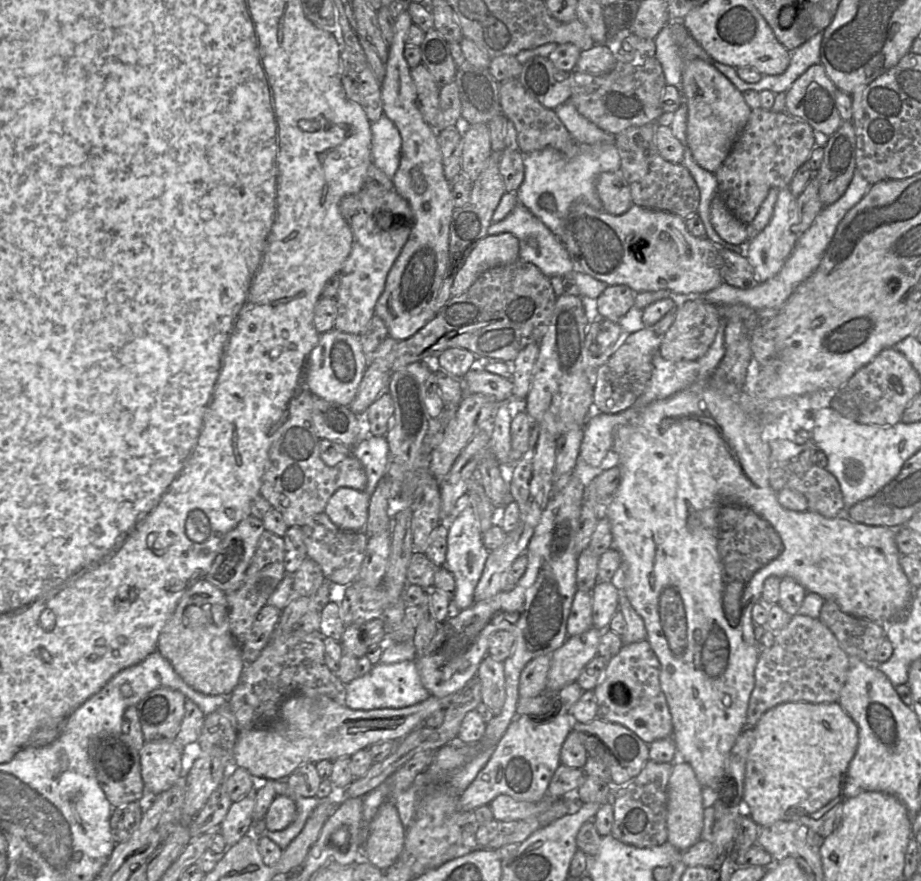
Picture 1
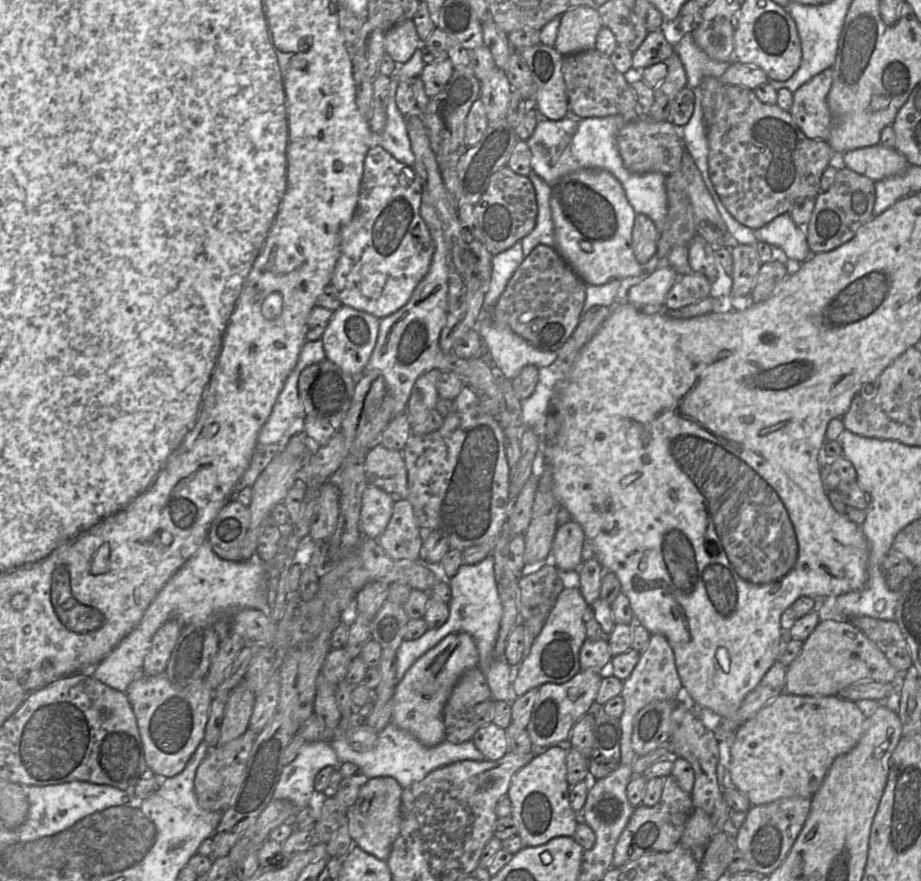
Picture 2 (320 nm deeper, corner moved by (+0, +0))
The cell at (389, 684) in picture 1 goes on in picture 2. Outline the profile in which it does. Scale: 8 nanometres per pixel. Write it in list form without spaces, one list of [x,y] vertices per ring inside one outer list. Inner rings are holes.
[[[362,721],[353,731],[344,737],[336,738],[331,743],[340,763],[356,764],[367,779],[391,777],[403,789],[424,779],[430,772],[464,760],[484,761],[484,755],[475,747],[472,740],[461,744],[443,741],[440,744],[424,746],[410,733],[390,722],[384,729],[376,731]]]

